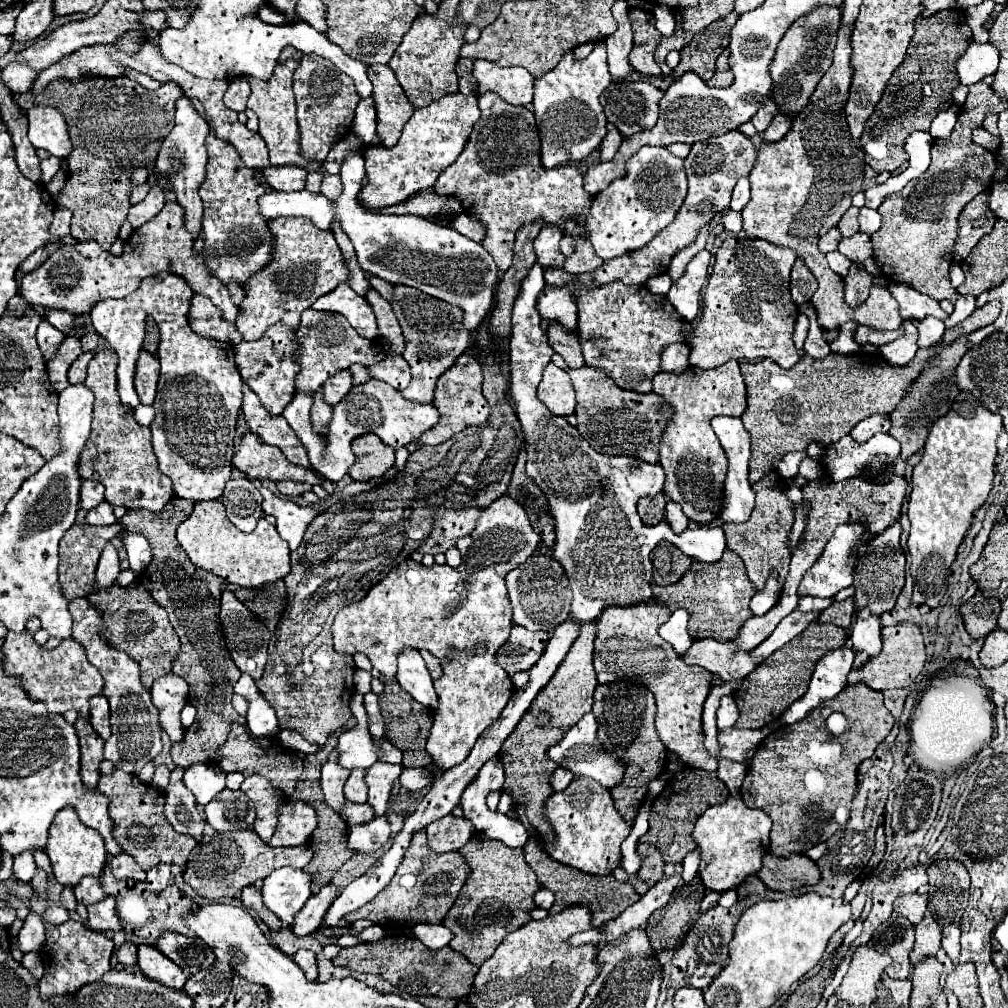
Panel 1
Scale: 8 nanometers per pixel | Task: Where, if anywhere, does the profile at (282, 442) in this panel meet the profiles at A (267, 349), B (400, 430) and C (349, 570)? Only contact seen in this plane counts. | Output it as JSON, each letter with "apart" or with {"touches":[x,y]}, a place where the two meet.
{"A":{"touches":[260,400]},"B":{"touches":[298,438]},"C":"apart"}

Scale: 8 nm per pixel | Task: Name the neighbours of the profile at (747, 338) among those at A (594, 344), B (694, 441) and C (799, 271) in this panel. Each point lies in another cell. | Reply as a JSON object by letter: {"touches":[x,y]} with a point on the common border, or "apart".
{"A":{"touches":[685,330]},"B":{"touches":[715,366]},"C":{"touches":[789,284]}}

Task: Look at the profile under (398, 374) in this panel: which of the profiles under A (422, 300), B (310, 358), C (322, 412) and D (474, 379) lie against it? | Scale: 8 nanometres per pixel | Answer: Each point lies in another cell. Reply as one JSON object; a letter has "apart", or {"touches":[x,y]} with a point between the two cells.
{"A":{"touches":[409,372]},"B":{"touches":[377,363]},"C":"apart","D":"apart"}

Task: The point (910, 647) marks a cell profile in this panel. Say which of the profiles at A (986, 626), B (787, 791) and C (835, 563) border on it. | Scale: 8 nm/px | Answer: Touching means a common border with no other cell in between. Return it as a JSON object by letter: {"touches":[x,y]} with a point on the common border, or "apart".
{"A":"apart","B":{"touches":[866,686]},"C":"apart"}

